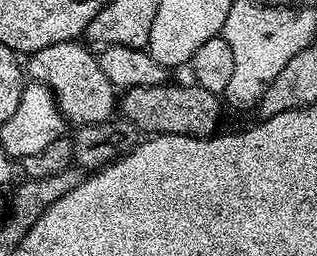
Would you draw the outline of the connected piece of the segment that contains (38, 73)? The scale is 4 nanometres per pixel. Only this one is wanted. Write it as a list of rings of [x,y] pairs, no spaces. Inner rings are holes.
[[[66,40],[65,42],[57,42],[57,46],[45,46],[45,50],[32,52],[26,57],[25,72],[34,83],[43,84],[54,94],[64,121],[71,123],[72,120],[75,126],[100,124],[116,115],[117,89],[99,68],[96,53],[94,51],[91,53],[90,50],[92,51],[92,49],[90,47],[87,47],[88,49],[82,48],[81,45],[82,43]]]

